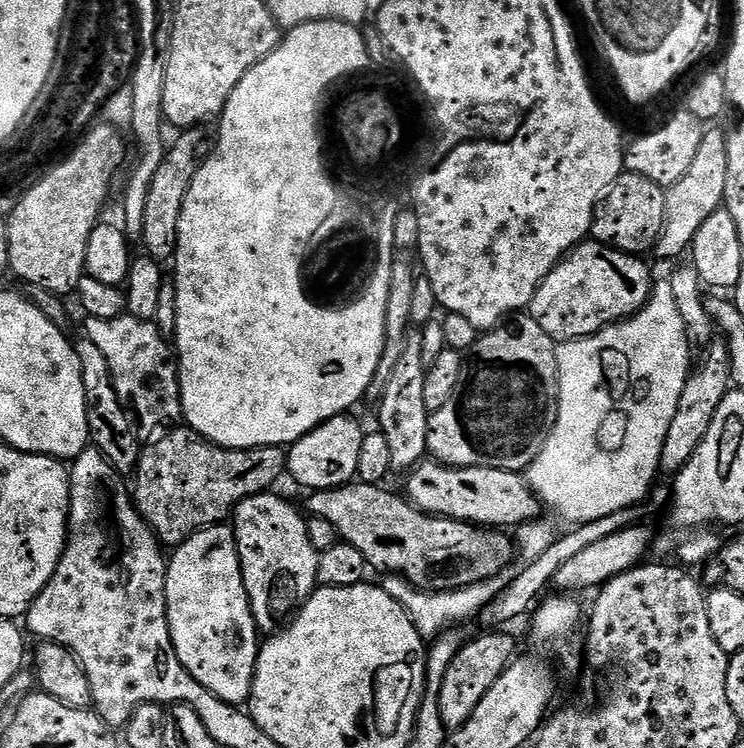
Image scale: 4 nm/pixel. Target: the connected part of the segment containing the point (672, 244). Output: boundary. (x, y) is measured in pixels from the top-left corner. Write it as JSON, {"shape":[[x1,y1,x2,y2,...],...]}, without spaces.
{"shape":[[712,126,702,138,702,146,698,146,698,154,694,154,694,162,690,162,690,170,682,174,678,182,667,185,666,222,662,226,662,234,656,239,654,255,660,260,672,260,691,249,695,235,708,216,722,208,724,191,726,190,726,142,725,129]]}

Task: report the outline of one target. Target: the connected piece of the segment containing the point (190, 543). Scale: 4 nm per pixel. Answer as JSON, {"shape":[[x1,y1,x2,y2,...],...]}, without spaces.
{"shape":[[227,523,209,524,193,532,173,552,164,573,172,649,206,691,228,704,247,705,256,669,258,629,242,578,236,534]]}

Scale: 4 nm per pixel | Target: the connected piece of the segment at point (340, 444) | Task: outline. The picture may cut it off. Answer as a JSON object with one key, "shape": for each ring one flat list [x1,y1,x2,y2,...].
{"shape":[[345,414,330,418,287,449,287,475,289,477,292,475,304,490,340,488,356,476,358,453,362,450,365,429,360,428,359,422,351,420,350,417,351,415]]}

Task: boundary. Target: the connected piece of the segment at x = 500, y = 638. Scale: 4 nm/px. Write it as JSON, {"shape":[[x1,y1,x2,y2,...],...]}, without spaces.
{"shape":[[488,630,485,636,480,636,477,640,465,643,458,650,458,654,446,670,445,677,442,678,440,693,436,695,438,700,438,714,442,714,442,722,445,729,455,730,460,728,474,714,474,706,482,702,486,695,486,690,498,682,500,675,508,669,517,655,516,644,507,636,504,630]]}

